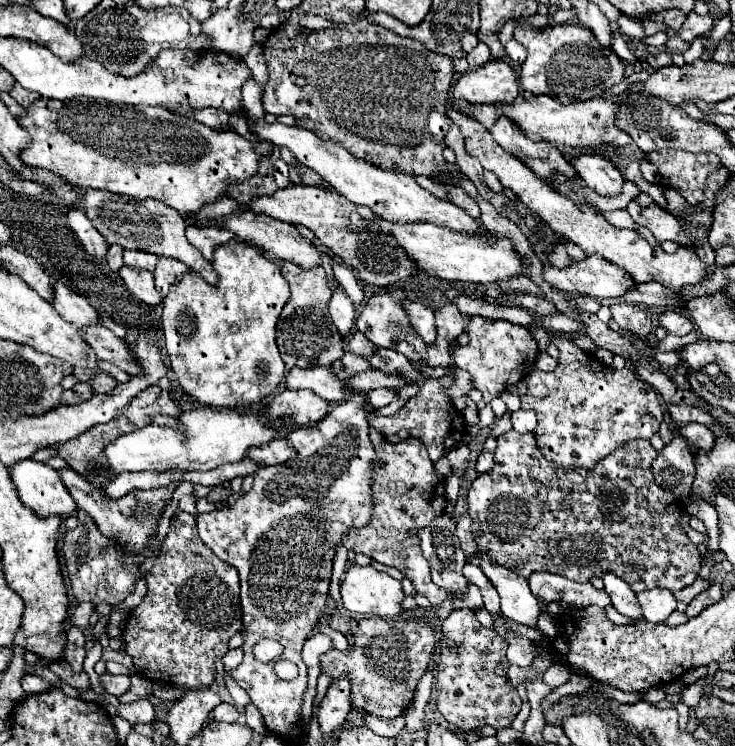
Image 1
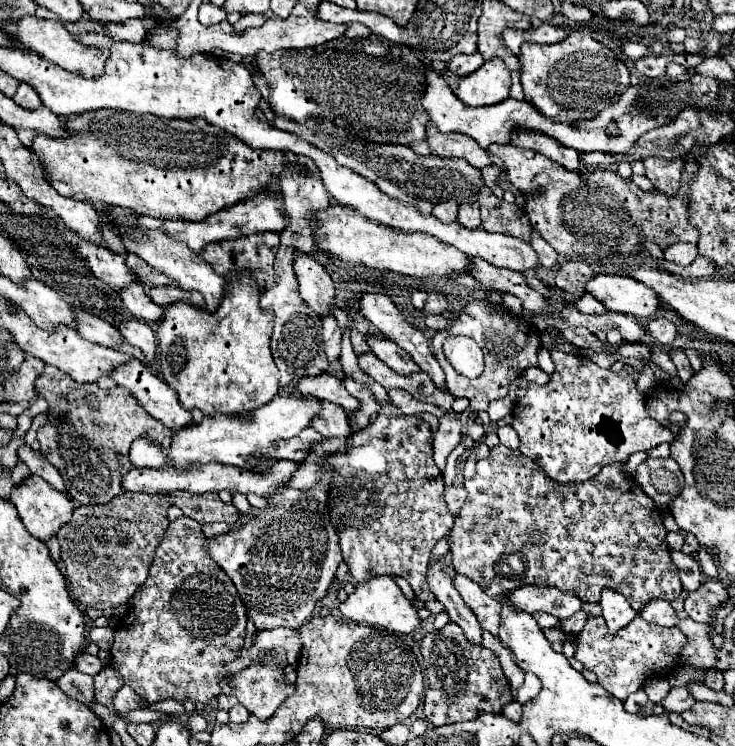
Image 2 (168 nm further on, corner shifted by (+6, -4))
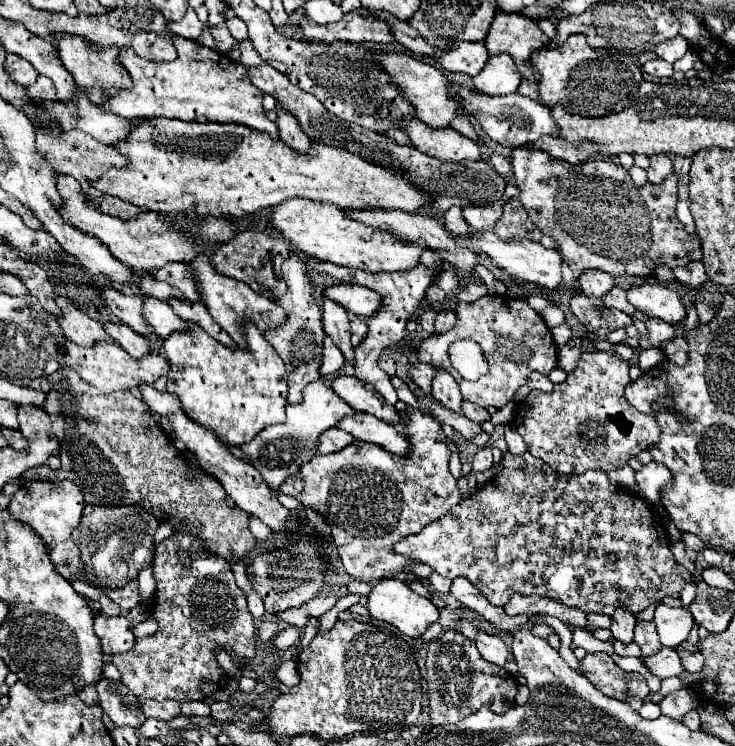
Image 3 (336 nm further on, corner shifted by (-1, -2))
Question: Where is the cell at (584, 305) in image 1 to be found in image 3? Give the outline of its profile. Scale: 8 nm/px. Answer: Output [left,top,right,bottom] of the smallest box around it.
[603,286,635,316]

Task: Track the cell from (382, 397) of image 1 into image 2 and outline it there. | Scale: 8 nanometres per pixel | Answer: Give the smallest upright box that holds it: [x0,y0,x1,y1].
[388,388,448,418]

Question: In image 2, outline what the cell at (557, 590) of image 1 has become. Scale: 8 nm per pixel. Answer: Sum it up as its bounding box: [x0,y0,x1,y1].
[508,586,582,618]

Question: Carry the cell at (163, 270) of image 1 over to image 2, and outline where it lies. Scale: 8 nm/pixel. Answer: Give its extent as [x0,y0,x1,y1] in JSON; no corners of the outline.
[146,286,206,308]

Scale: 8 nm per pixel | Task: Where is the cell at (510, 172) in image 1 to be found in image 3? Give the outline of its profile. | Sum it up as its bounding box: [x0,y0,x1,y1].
[405,116,481,162]

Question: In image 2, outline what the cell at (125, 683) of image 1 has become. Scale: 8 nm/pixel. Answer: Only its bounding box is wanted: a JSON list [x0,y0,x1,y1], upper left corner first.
[112,686,146,712]

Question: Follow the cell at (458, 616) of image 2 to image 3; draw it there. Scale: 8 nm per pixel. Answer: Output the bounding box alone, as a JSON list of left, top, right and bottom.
[477,630,517,676]

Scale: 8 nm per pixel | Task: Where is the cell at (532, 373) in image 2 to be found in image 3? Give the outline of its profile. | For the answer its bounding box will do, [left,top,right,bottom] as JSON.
[527,372,553,392]

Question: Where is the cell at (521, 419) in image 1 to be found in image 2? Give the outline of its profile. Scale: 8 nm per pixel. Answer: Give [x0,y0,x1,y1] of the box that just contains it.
[498,426,520,450]

